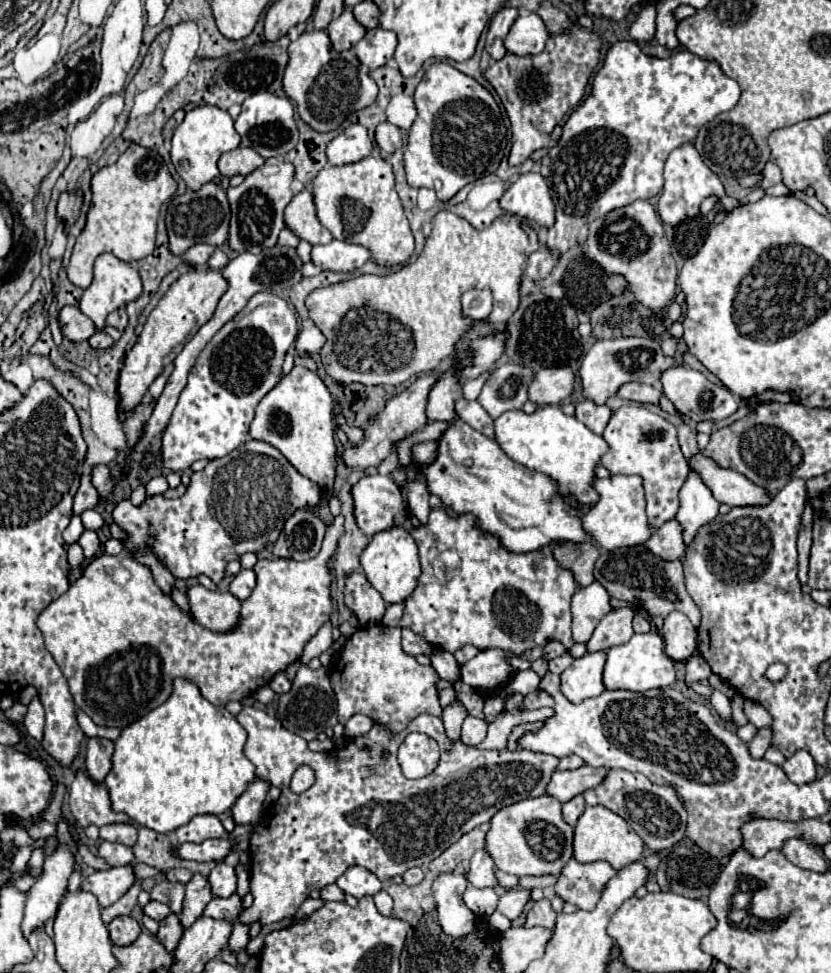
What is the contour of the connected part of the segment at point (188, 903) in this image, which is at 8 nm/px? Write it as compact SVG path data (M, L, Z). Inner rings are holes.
M195 874L193 880L187 884L185 890L185 900L183 900L183 910L179 914L179 922L183 928L189 928L205 910L209 900L213 898L209 890L209 882L205 876Z

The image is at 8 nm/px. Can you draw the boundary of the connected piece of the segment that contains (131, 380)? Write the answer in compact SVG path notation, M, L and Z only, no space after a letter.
M191 270L183 274L159 300L155 310L149 314L137 344L127 352L123 360L123 368L117 376L117 398L119 398L119 410L123 414L133 412L133 408L143 400L149 386L155 382L155 378L163 372L167 364L175 360L175 356L183 350L183 346L193 338L193 334L213 316L213 310L225 292L225 280L221 272L217 270Z

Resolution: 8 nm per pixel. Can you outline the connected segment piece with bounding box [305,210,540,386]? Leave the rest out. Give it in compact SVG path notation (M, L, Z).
M441 210L435 218L433 218L433 232L431 236L427 238L425 242L425 248L421 252L421 256L413 262L413 264L407 264L403 266L401 270L393 272L393 274L387 274L387 276L373 276L373 274L365 274L365 276L359 276L359 278L353 278L349 282L341 282L341 284L333 284L333 286L327 286L327 288L319 288L315 292L311 292L305 300L307 308L309 308L309 316L311 320L315 322L315 326L325 334L327 338L327 344L323 346L321 350L321 360L325 364L325 370L327 374L341 382L341 384L351 384L351 382L359 382L359 384L365 384L365 386L373 386L373 384L403 384L407 382L411 376L415 374L421 374L421 372L433 372L441 366L441 362L445 358L449 358L453 352L455 352L455 346L461 342L461 338L465 336L465 332L475 324L471 318L463 316L463 310L461 310L461 296L463 292L467 290L473 290L473 288L489 288L493 292L493 310L487 318L487 322L495 324L495 326L505 326L507 320L513 316L513 312L517 310L519 306L519 282L521 282L521 274L523 274L523 262L527 260L528 256L538 250L540 247L537 233L528 225L527 228L523 228L524 222L519 220L517 216L513 214L505 214L501 218L497 218L489 228L485 230L475 230L467 220L447 212L447 210Z

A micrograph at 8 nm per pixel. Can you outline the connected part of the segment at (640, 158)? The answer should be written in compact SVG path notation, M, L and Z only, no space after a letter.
M635 40L611 44L601 70L593 78L591 94L569 116L563 126L563 136L541 160L541 176L555 202L555 224L547 234L549 252L553 256L565 254L587 240L589 222L635 200L657 196L663 188L663 164L671 150L693 142L697 132L717 114L729 112L739 102L739 96L739 84L729 78L715 60L699 58L689 50L681 50L669 58L655 58L641 52Z

